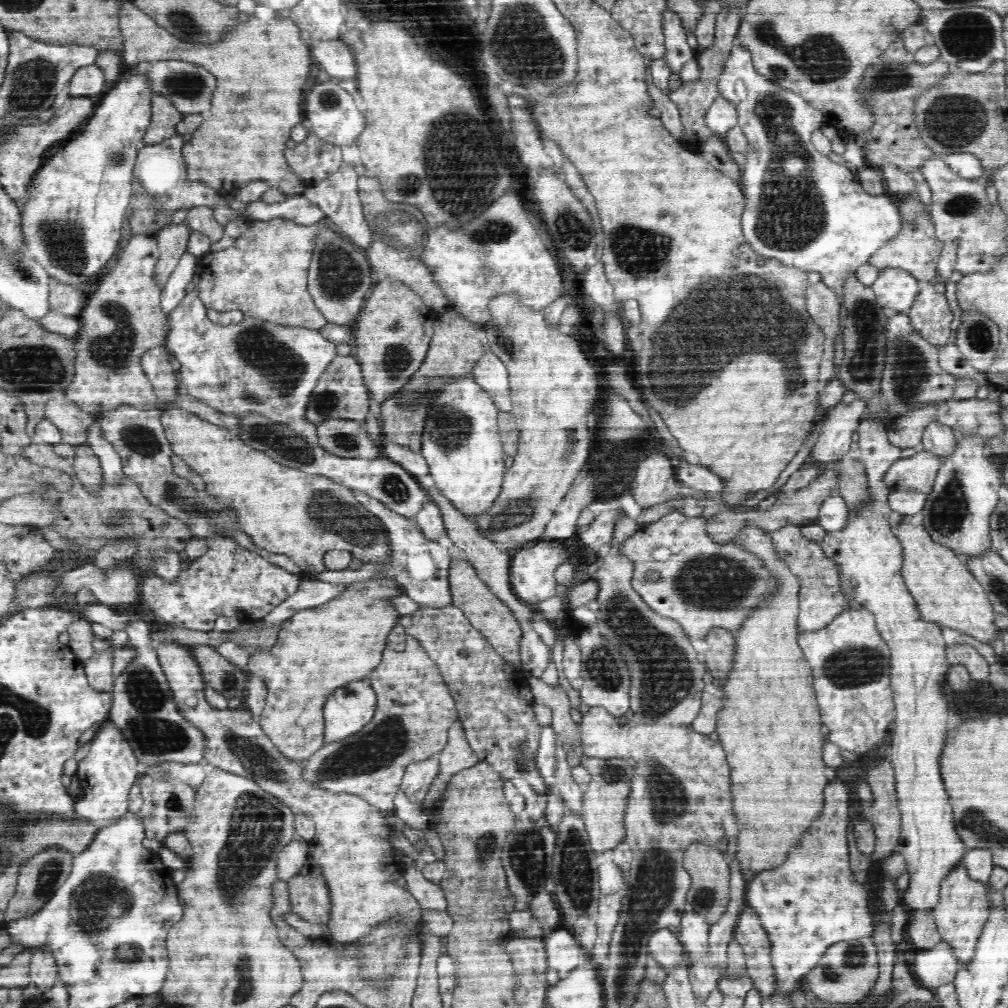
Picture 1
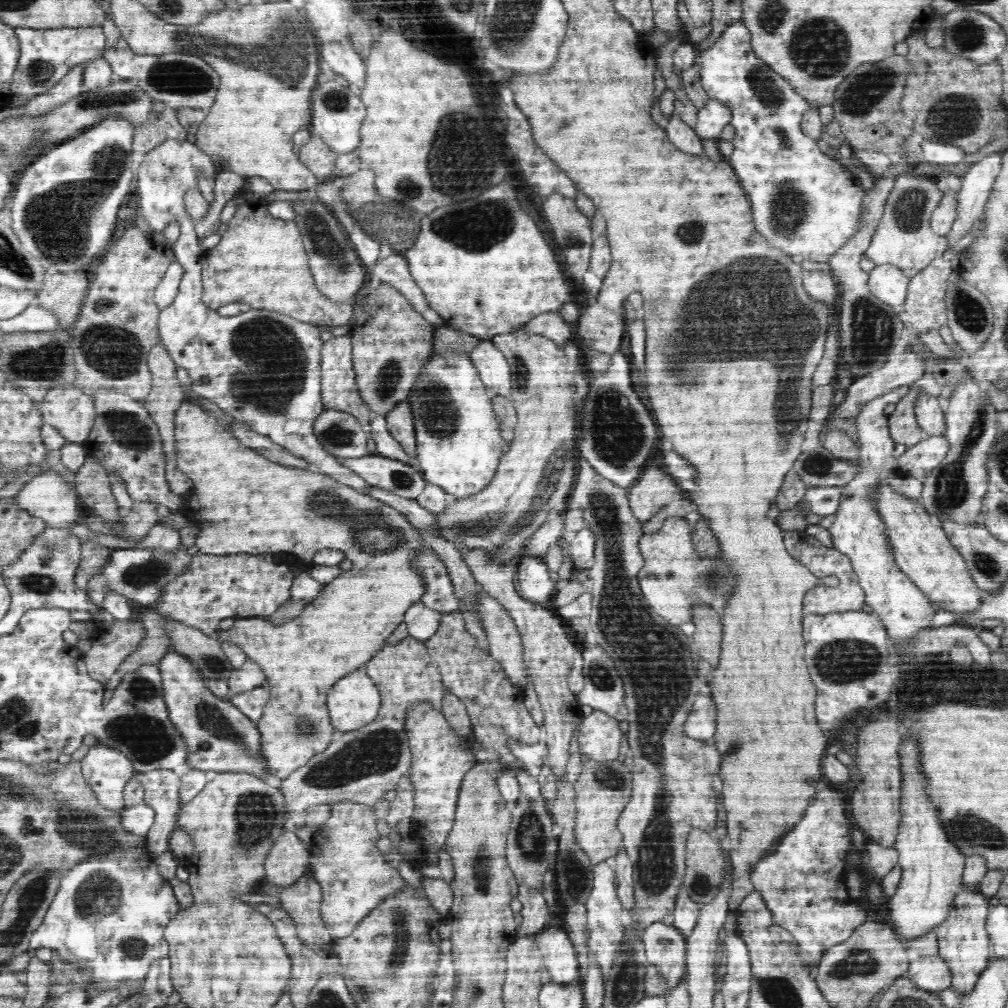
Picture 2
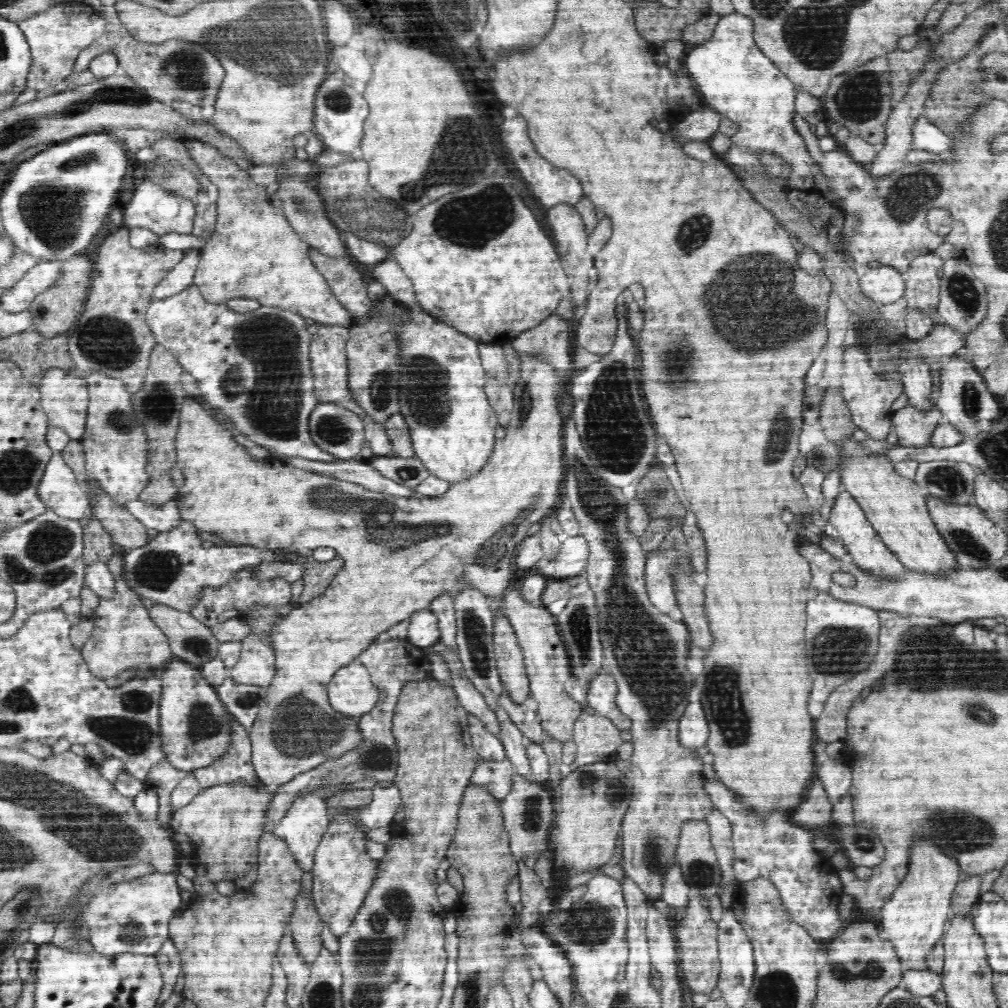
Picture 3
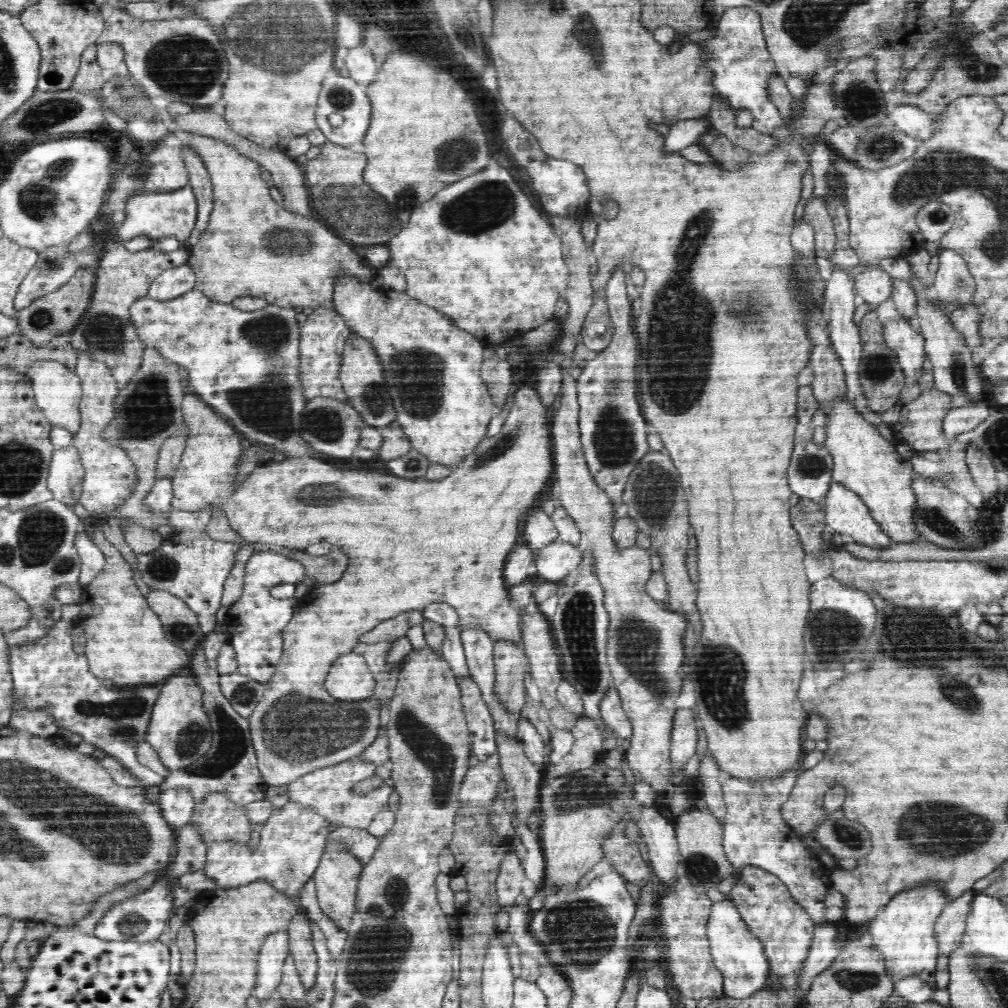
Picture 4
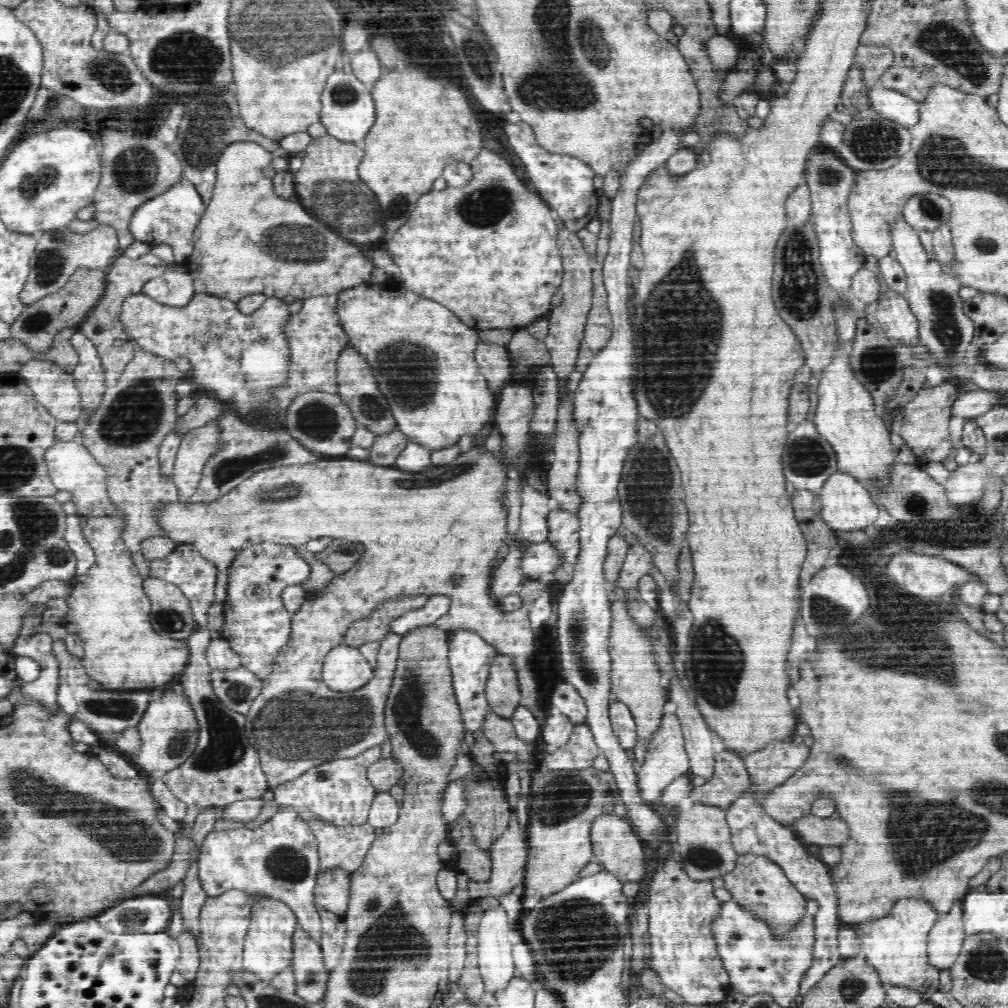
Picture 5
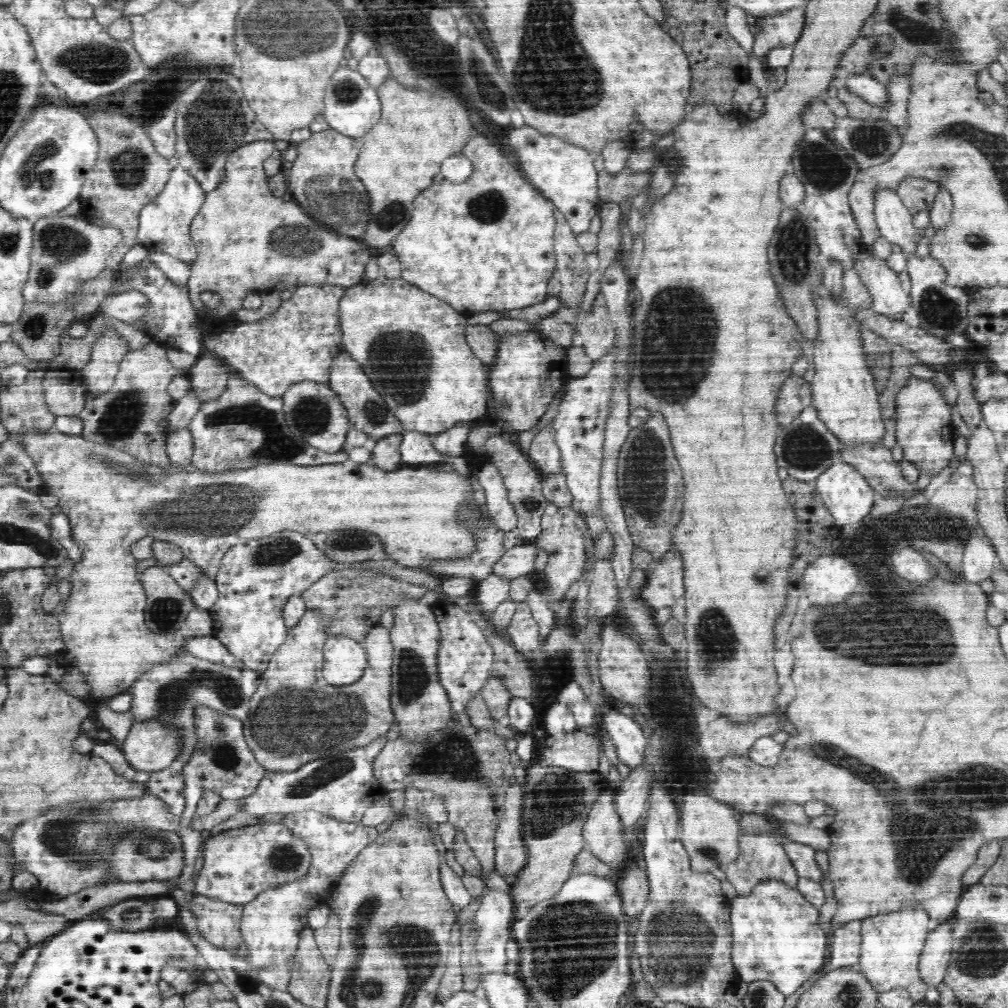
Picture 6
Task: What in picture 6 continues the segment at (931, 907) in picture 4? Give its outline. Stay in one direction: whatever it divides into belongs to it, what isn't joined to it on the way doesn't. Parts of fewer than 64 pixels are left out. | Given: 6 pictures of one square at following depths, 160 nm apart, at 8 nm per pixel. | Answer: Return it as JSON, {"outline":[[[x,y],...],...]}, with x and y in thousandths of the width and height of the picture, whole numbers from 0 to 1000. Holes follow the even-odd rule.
{"outline":[[[897,901],[880,904],[856,912],[854,916],[854,945],[851,955],[869,984],[875,985],[885,981],[899,981],[903,992],[915,995],[924,978],[914,969],[911,963],[913,945],[921,929],[921,913],[919,903]]]}

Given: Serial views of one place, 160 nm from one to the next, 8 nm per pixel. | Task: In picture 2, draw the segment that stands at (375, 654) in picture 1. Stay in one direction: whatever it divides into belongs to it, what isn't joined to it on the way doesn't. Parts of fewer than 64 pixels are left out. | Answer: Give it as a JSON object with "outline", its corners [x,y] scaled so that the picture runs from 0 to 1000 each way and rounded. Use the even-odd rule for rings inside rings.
{"outline":[[[186,397],[174,411],[177,464],[192,479],[192,484],[184,491],[184,502],[178,508],[199,524],[193,536],[198,550],[222,552],[270,549],[288,558],[310,563],[310,552],[314,549],[313,546],[327,544],[338,546],[343,550],[343,555],[351,558],[347,565],[323,579],[317,591],[306,599],[290,617],[272,621],[262,611],[235,613],[230,623],[216,625],[212,629],[218,636],[236,640],[266,673],[263,679],[266,679],[268,686],[267,696],[255,722],[260,732],[260,749],[265,755],[264,766],[282,774],[296,762],[304,760],[313,748],[321,746],[335,728],[327,717],[323,687],[341,669],[355,665],[371,649],[375,649],[383,633],[400,617],[406,601],[418,597],[422,579],[416,567],[409,563],[407,555],[419,545],[427,544],[421,544],[417,529],[393,505],[365,494],[362,490],[359,492],[323,470],[308,470],[304,466],[266,458],[256,447],[244,444],[222,425],[218,425],[213,410],[204,409]]]}

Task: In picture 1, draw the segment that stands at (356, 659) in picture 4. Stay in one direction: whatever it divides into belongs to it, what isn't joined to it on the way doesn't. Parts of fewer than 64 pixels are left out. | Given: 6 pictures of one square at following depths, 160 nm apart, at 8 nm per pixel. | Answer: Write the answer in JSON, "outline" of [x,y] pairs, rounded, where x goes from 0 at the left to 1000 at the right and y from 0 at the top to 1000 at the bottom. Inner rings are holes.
{"outline":[[[361,672],[359,675],[349,676],[335,685],[325,692],[320,702],[322,724],[321,733],[323,736],[335,736],[341,732],[352,730],[360,724],[363,718],[369,715],[374,702],[374,689],[368,682],[368,672]]]}

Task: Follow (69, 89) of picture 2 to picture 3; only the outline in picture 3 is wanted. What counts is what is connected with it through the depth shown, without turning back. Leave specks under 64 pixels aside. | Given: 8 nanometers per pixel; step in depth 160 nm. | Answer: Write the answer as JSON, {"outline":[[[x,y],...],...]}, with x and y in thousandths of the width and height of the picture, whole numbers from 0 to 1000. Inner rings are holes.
{"outline":[[[100,5],[97,11],[105,20],[105,30],[95,42],[76,56],[72,71],[83,71],[94,56],[109,52],[116,56],[117,63],[125,73],[159,101],[169,103],[173,99],[179,99],[188,101],[194,109],[200,105],[210,105],[214,101],[218,83],[222,79],[222,67],[205,48],[198,48],[197,44],[186,40],[165,40],[161,44],[139,42],[121,25],[113,5]]]}

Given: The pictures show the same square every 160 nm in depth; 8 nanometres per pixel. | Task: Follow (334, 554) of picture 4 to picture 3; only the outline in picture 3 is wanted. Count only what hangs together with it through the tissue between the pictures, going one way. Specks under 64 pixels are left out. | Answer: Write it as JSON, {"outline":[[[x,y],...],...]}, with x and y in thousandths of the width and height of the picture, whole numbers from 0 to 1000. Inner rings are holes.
{"outline":[[[270,546],[274,551],[274,556],[287,556],[288,558],[298,559],[302,563],[301,576],[302,585],[292,592],[289,600],[292,604],[308,597],[310,593],[317,591],[330,576],[330,573],[339,565],[341,555],[337,553],[330,554],[323,558],[315,558],[310,551],[294,553],[292,549],[284,546]]]}

